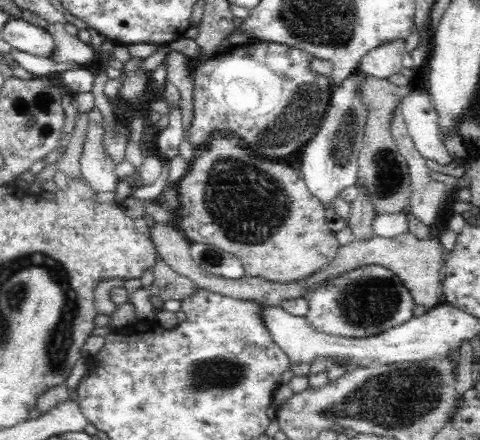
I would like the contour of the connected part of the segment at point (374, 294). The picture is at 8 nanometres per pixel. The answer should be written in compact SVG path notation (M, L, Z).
M377 265L358 266L358 268L350 270L350 272L328 277L324 279L322 284L308 288L304 292L303 298L307 307L303 319L307 322L307 326L318 334L339 336L339 338L358 339L378 336L378 334L382 334L382 332L386 332L390 328L406 324L410 318L413 318L412 312L414 312L416 306L411 293L405 288L400 277Z

